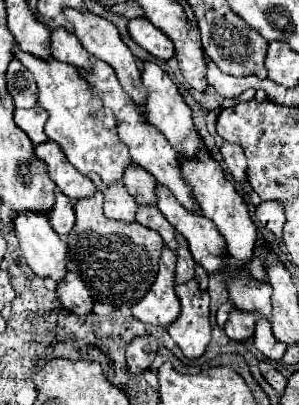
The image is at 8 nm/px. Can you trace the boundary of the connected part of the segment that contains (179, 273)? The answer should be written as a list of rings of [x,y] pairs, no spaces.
[[[176,234],[176,240],[180,244],[176,256],[178,256],[178,264],[176,264],[176,284],[182,284],[182,282],[188,282],[194,278],[194,260],[190,256],[190,250],[188,250],[188,242],[182,234]]]

